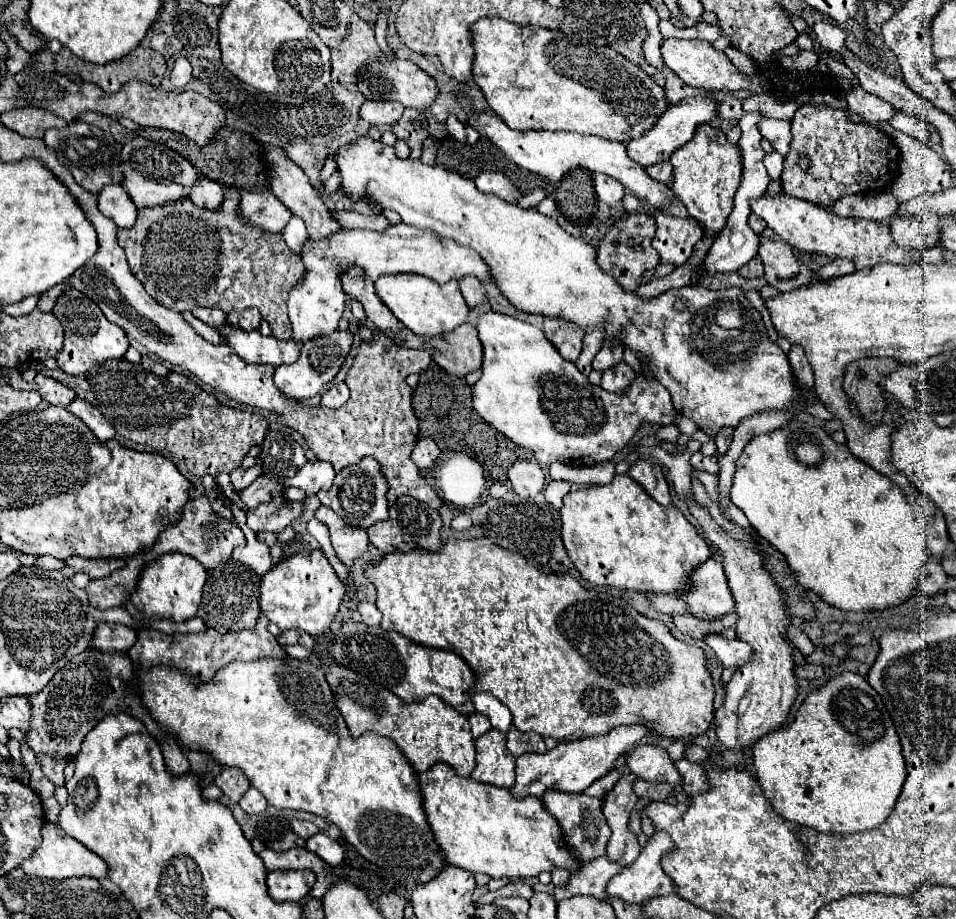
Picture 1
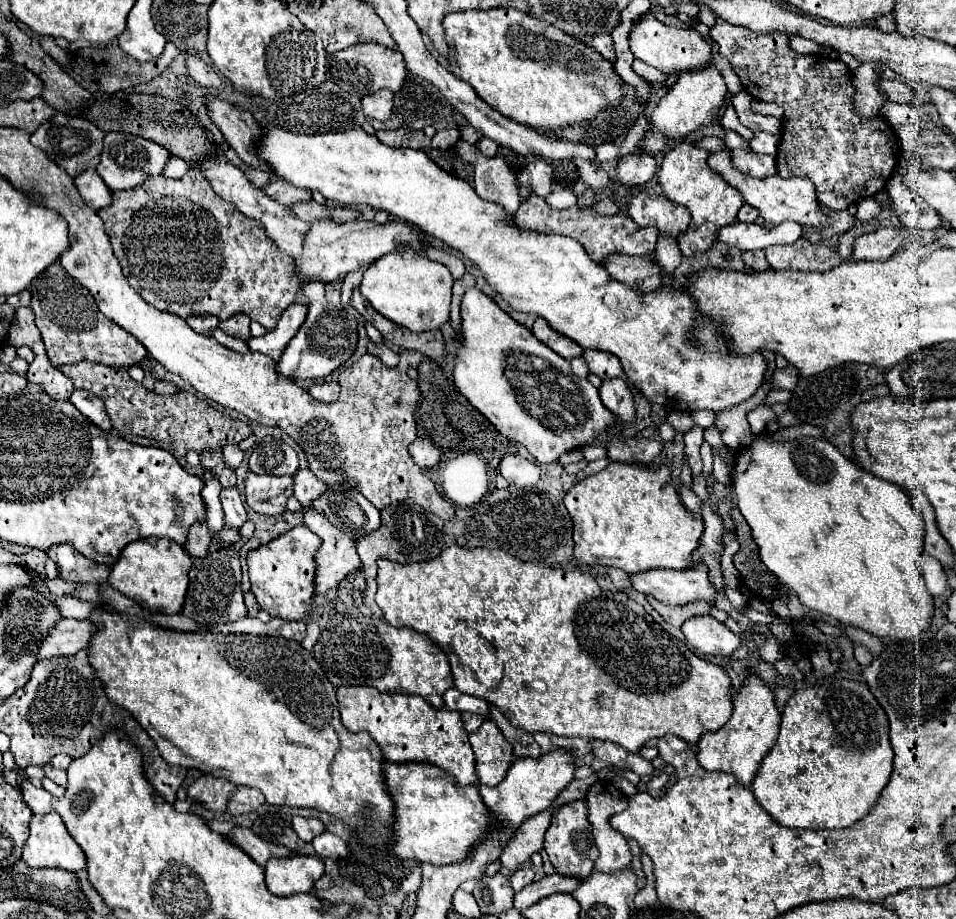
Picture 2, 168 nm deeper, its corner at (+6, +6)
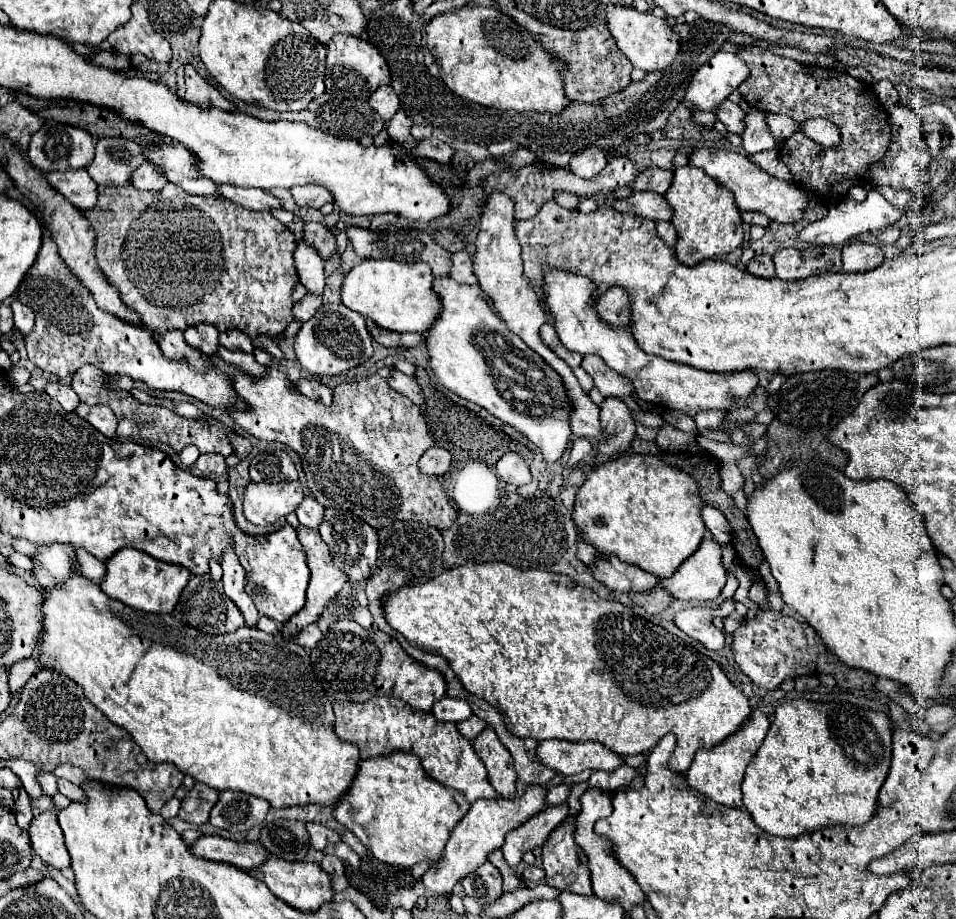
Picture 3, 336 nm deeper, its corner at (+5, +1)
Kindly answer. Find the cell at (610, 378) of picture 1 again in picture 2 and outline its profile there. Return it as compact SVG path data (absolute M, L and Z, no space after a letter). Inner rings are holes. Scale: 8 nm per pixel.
M617 377L609 379L609 381L603 381L601 387L599 387L599 395L601 395L603 405L613 415L617 415L617 419L633 421L633 417L635 417L635 401L633 401L631 389L627 387L625 381L621 381Z

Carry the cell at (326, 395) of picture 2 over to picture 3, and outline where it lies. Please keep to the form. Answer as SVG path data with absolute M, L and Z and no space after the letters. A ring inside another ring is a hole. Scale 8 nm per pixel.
M300 378L294 382L294 386L304 394L308 396L310 400L318 400L322 404L330 404L332 402L332 388L322 384L320 380L308 380L308 378Z

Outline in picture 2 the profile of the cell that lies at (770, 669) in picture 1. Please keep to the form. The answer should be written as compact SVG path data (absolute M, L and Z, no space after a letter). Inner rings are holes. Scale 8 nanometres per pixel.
M749 671L743 687L733 695L733 715L717 731L707 731L701 735L697 747L697 761L709 771L727 771L733 773L743 785L749 785L761 765L761 759L773 747L779 733L781 715L775 707L773 689L755 673Z

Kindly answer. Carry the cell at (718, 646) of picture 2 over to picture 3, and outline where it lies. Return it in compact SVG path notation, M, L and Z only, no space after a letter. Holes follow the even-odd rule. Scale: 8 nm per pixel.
M688 606L678 610L674 614L674 624L694 640L702 642L708 650L724 648L724 632L714 626L710 608L706 606Z

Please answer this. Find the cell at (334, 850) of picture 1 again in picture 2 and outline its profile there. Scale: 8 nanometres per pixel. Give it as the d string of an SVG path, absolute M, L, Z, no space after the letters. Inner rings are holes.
M325 831L321 835L317 835L313 841L311 841L315 853L319 857L331 857L331 859L339 859L339 857L347 857L347 845L333 833Z

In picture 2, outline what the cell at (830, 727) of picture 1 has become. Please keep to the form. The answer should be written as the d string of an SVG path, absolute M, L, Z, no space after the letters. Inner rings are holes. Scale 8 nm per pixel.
M849 679L789 697L779 737L761 761L751 791L761 807L785 827L839 829L851 827L871 811L891 773L887 715L865 683Z

